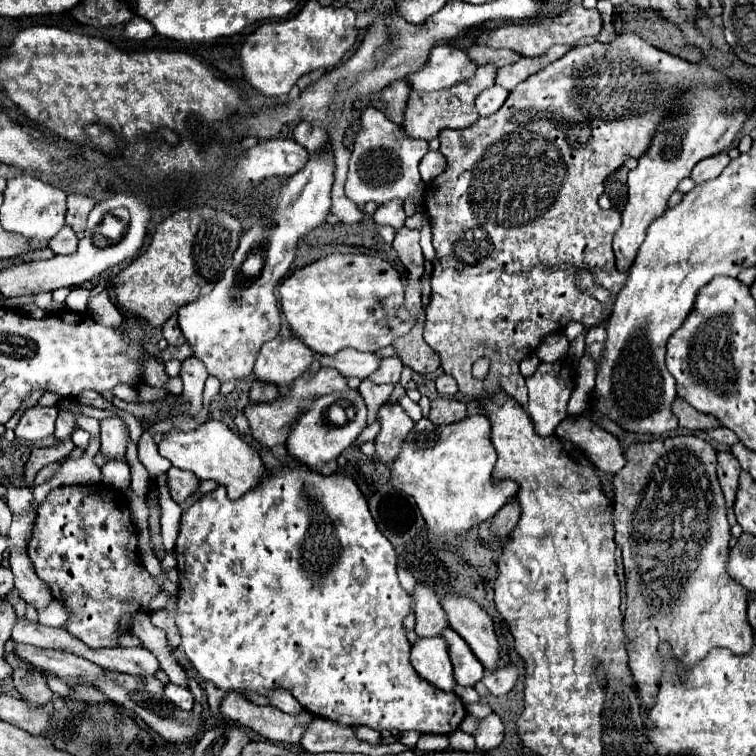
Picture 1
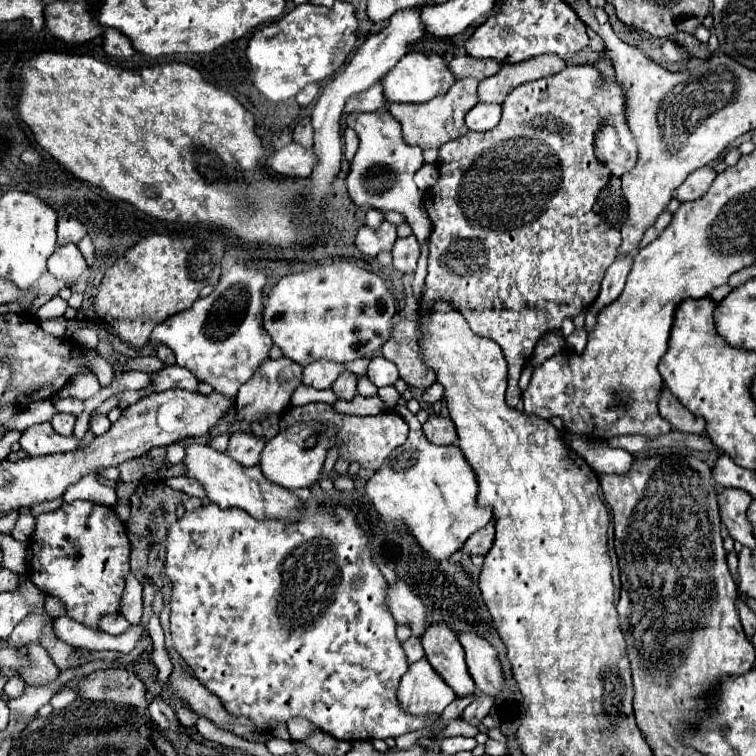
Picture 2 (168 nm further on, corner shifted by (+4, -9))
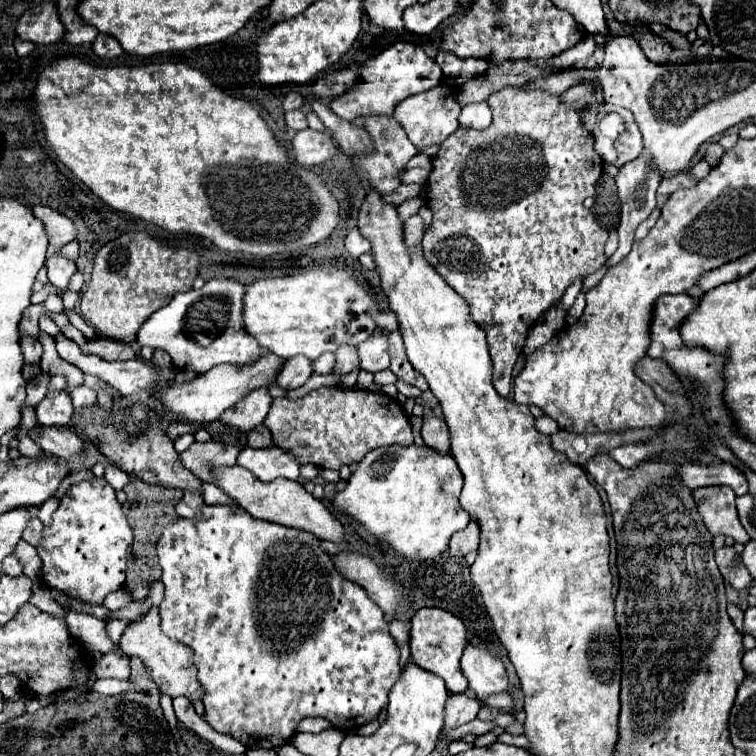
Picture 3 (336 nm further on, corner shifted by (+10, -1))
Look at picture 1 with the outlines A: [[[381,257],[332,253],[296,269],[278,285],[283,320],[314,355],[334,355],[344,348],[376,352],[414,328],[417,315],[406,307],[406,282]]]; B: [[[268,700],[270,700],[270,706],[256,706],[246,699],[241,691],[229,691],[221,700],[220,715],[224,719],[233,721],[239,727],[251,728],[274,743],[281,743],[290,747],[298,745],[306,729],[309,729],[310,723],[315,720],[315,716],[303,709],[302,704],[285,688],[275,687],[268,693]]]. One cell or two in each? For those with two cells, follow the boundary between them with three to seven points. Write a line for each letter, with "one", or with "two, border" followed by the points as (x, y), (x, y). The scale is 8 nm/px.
A: one
B: two, border (270, 706), (289, 714), (303, 709)

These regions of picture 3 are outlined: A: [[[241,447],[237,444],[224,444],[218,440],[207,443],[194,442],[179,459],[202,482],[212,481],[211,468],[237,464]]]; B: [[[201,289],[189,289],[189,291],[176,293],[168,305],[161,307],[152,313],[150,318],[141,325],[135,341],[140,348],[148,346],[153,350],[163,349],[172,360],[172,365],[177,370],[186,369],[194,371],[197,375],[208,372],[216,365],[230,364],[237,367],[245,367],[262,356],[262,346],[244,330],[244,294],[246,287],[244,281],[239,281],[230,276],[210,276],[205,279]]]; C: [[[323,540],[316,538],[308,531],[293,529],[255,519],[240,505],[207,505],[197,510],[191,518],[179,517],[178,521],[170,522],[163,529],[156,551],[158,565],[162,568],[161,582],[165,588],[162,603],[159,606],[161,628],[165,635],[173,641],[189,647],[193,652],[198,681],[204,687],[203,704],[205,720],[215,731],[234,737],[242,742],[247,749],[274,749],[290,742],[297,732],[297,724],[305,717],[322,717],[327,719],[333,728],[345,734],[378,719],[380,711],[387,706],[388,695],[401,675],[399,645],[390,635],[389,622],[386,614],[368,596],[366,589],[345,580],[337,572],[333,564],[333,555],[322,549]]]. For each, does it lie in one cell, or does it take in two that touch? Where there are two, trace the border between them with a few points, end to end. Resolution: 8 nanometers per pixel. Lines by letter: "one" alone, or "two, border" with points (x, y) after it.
A: one
B: one
C: one

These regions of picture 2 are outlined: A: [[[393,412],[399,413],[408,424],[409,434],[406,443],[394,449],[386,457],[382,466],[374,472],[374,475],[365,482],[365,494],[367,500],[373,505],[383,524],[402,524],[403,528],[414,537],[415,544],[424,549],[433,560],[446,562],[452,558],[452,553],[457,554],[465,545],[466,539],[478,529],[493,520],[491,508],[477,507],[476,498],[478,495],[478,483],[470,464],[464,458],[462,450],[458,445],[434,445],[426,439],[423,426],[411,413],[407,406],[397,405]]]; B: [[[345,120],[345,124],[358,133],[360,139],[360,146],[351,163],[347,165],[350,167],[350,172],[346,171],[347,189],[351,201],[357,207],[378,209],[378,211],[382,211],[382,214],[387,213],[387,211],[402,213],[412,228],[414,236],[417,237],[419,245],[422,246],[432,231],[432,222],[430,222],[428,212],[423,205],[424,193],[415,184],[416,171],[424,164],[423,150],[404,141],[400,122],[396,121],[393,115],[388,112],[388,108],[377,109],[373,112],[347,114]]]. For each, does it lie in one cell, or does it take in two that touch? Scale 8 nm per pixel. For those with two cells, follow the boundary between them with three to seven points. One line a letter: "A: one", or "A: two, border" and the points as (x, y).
A: one
B: one

